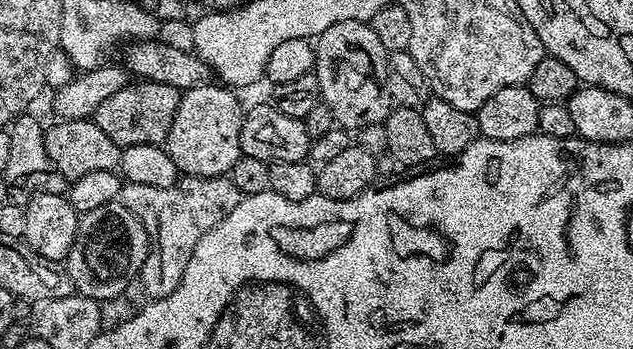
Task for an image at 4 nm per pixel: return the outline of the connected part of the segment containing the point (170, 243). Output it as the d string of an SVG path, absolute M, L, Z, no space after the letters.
M182 175L175 186L139 186L122 183L119 203L127 206L135 218L147 230L149 253L139 273L141 289L149 300L167 298L171 290L179 286L199 238L207 234L242 200L239 186L231 182L228 175L223 176L187 176Z

